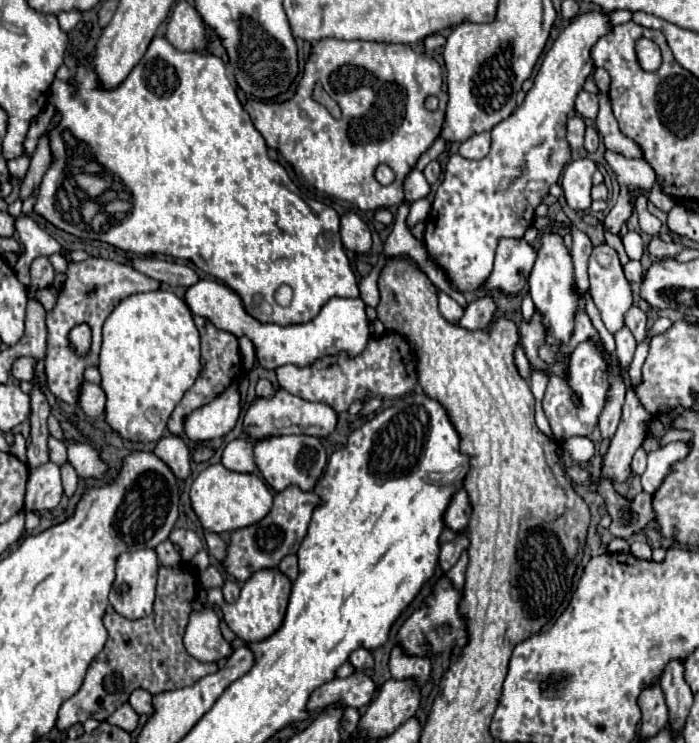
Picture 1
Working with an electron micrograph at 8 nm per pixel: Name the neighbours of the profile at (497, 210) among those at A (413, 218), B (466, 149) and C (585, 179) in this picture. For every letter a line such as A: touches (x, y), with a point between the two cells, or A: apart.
A: touches (428, 212)
B: touches (483, 156)
C: touches (562, 171)

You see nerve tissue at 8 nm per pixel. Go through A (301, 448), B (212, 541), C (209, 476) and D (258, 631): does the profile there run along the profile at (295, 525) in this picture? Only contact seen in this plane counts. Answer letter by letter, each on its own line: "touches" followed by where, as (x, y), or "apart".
A: touches (295, 485)
B: touches (225, 552)
C: touches (259, 520)
D: touches (257, 571)

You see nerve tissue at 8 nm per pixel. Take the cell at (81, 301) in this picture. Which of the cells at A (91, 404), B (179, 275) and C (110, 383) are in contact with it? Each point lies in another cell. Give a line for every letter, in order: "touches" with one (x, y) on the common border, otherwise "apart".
A: touches (79, 392)
B: touches (143, 272)
C: touches (111, 312)

